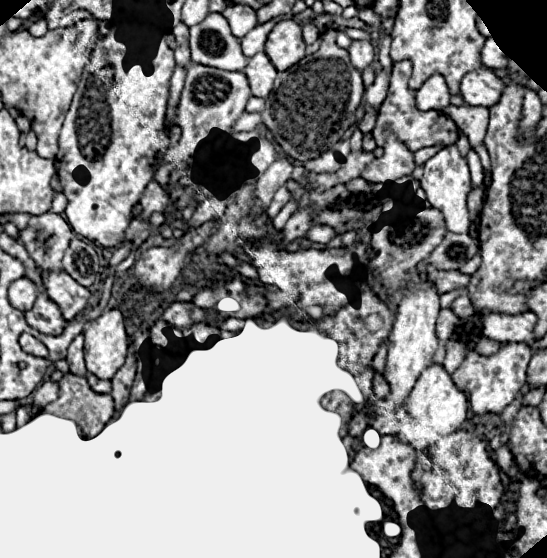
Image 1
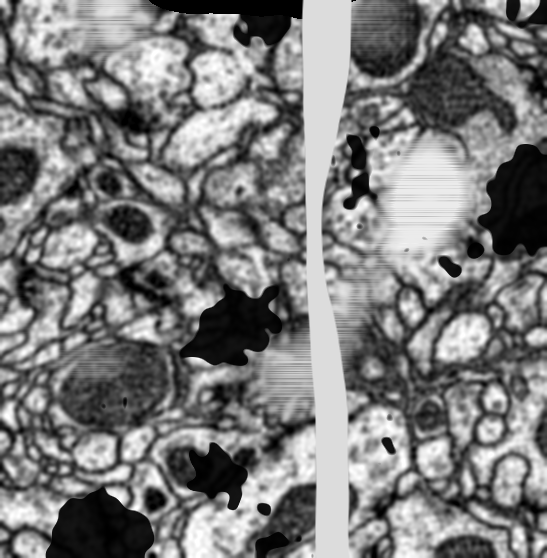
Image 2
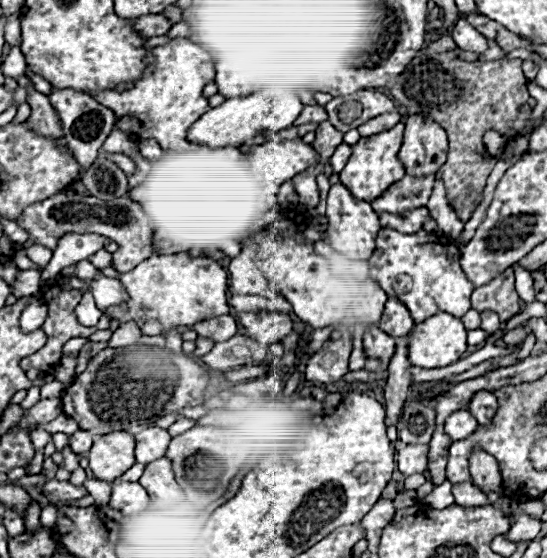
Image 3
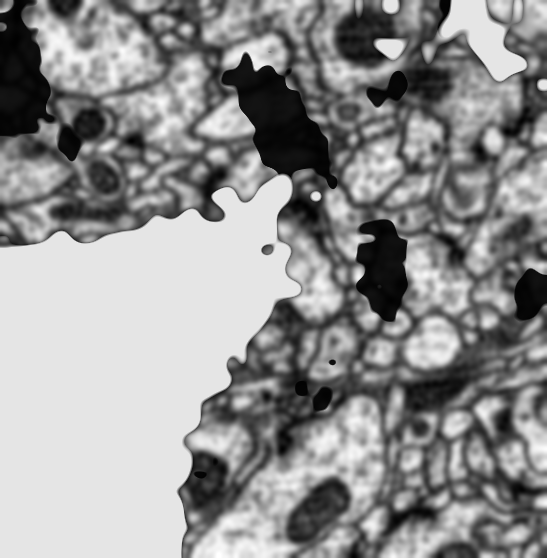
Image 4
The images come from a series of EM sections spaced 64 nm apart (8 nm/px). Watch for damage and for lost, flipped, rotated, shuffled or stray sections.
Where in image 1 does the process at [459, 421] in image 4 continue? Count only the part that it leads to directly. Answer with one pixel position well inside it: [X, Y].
[22, 292]

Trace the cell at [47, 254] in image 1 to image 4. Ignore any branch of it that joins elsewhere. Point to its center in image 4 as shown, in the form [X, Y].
[412, 460]

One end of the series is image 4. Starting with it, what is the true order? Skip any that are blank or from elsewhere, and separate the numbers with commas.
4, 3, 2, 1

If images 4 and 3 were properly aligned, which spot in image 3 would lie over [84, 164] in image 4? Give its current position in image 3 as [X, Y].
[84, 164]

